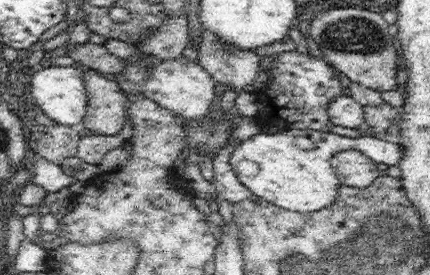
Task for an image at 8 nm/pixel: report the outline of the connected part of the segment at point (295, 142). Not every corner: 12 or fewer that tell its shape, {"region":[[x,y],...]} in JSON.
{"region":[[293,129],[240,142],[229,162],[252,195],[285,210],[332,205],[330,160],[360,150],[399,166],[404,147]]}

